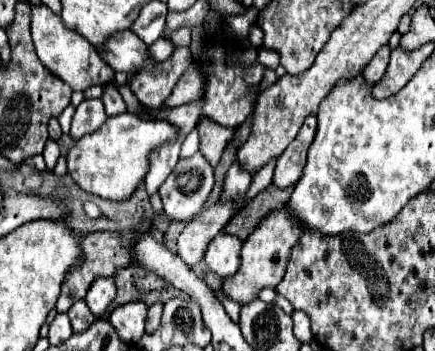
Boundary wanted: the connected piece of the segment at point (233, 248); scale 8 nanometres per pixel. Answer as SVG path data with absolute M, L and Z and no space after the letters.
M219 234L205 252L205 264L221 278L235 276L241 260L241 240L231 234Z

